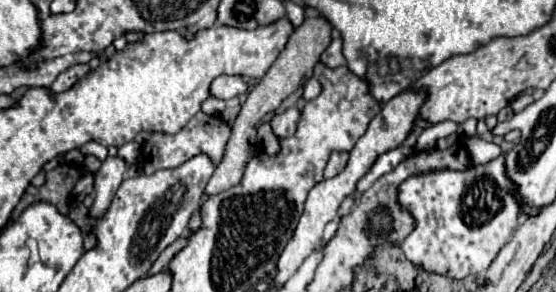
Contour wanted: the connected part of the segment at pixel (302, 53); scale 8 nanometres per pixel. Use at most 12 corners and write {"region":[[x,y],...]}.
{"region":[[307,17],[249,91],[225,155],[205,187],[241,181],[259,125],[293,107],[331,43],[333,25]]}

